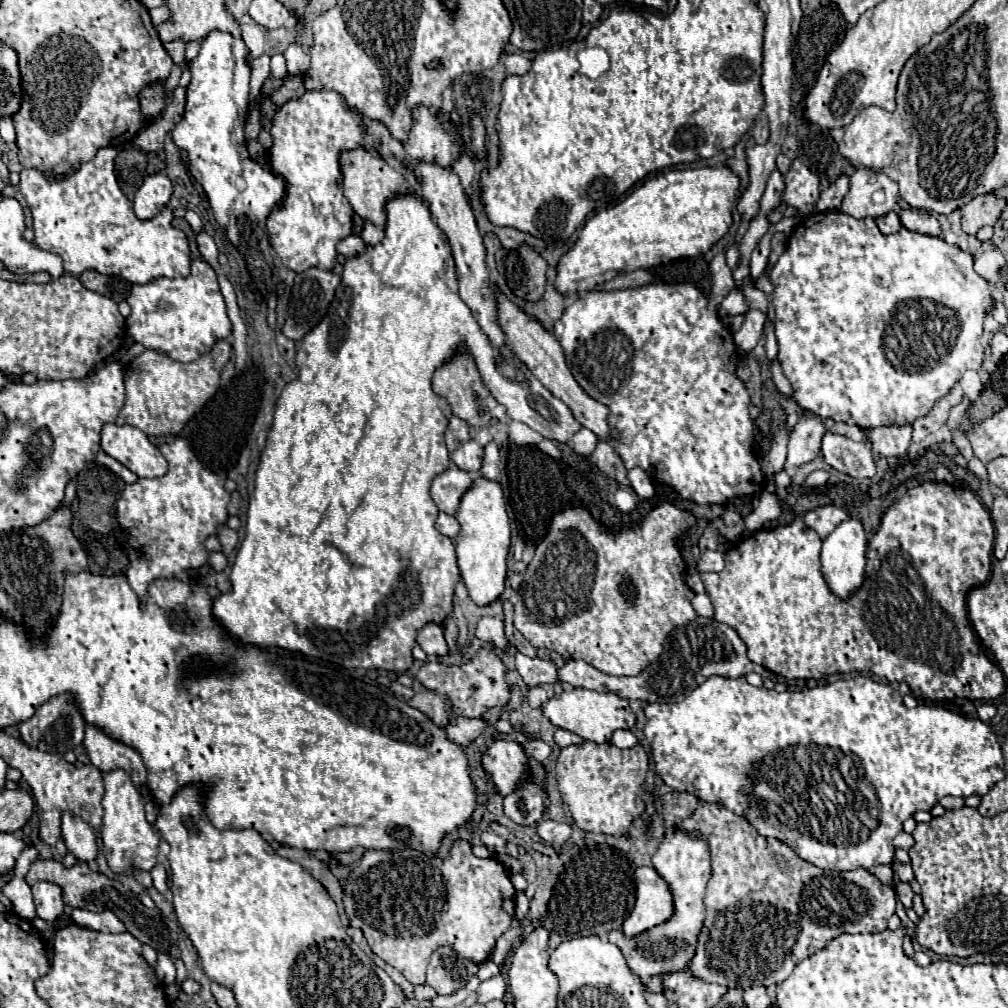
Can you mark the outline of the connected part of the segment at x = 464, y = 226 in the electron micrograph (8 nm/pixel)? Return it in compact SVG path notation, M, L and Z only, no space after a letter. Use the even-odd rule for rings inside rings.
M416 161L412 165L412 171L418 179L422 197L430 203L432 215L436 219L436 225L444 229L444 235L448 237L448 243L452 245L454 261L456 261L456 271L458 271L458 287L460 287L460 299L470 307L474 319L478 321L480 329L488 335L492 347L504 347L504 333L496 321L496 297L494 297L494 285L490 283L488 271L486 271L486 251L482 243L482 235L476 227L476 219L472 213L472 207L468 203L468 197L460 185L458 175L454 173L452 167L444 169L436 165L434 161Z

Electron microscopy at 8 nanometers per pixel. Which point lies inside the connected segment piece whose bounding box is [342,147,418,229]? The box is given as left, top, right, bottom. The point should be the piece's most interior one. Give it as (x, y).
(368, 181)

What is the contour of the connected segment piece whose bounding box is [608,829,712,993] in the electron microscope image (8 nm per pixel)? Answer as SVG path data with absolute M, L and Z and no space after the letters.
M666 829L666 833L664 833L664 841L660 843L656 855L652 857L652 863L654 863L654 869L658 871L658 875L664 877L664 881L668 883L668 887L670 887L670 891L672 891L672 899L674 899L674 913L672 913L672 917L670 917L668 921L664 921L664 925L656 925L656 929L648 929L648 933L640 933L640 937L624 937L622 931L610 931L610 933L608 933L608 941L614 943L614 945L622 951L622 955L624 955L624 959L626 959L630 971L632 971L636 977L640 977L640 983L642 983L648 991L652 991L652 993L660 993L660 991L662 991L662 975L664 975L664 973L674 973L674 971L686 969L686 967L690 965L692 957L694 957L694 949L696 949L696 943L698 943L698 935L700 935L702 921L704 921L704 911L706 911L706 909L704 909L704 891L706 891L706 883L708 883L708 879L710 879L712 869L710 869L710 851L708 851L706 841L704 841L704 839L692 839L692 837L688 837L686 833L680 833L678 829Z

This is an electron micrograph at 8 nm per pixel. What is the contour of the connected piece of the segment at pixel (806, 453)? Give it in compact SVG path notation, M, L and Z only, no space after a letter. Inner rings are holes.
M802 415L790 433L786 469L810 463L820 453L820 441L826 431L828 429L814 415Z

